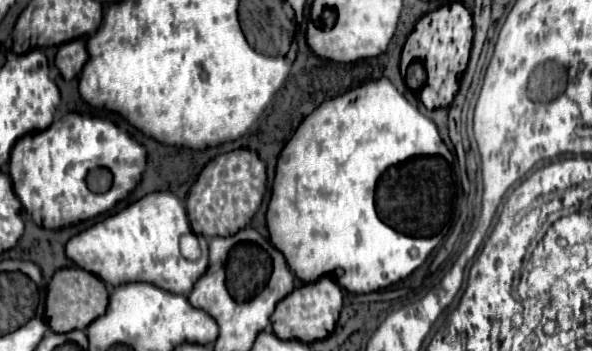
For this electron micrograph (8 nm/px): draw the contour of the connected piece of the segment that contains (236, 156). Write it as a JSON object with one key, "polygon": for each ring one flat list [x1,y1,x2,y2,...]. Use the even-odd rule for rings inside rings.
{"polygon":[[237,149,209,161,205,169,199,173,197,181,193,183,187,199,187,215,193,233,199,235,207,233,209,237,235,235,235,231,243,229,251,221,257,207,261,205,265,183,267,183,265,163,257,157,255,151]]}

